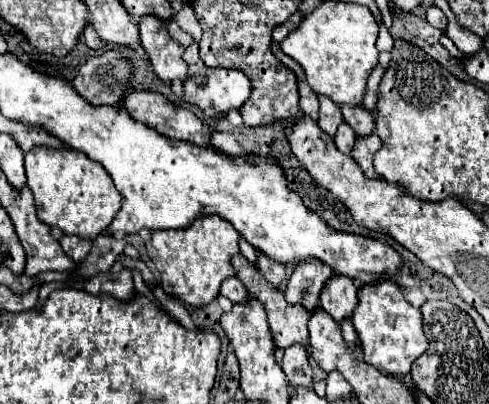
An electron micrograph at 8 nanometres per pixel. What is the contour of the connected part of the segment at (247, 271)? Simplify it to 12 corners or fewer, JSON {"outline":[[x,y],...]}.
{"outline":[[241,253],[231,257],[239,281],[265,305],[277,347],[307,347],[305,307],[287,303]]}

